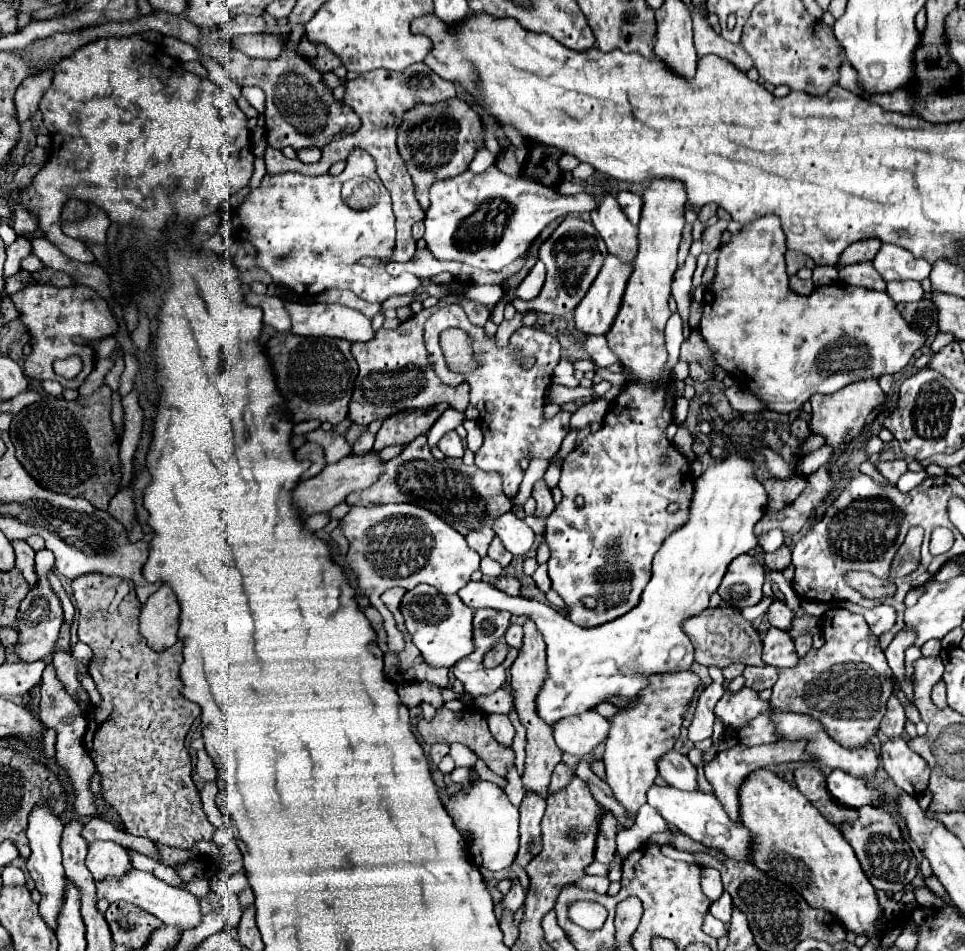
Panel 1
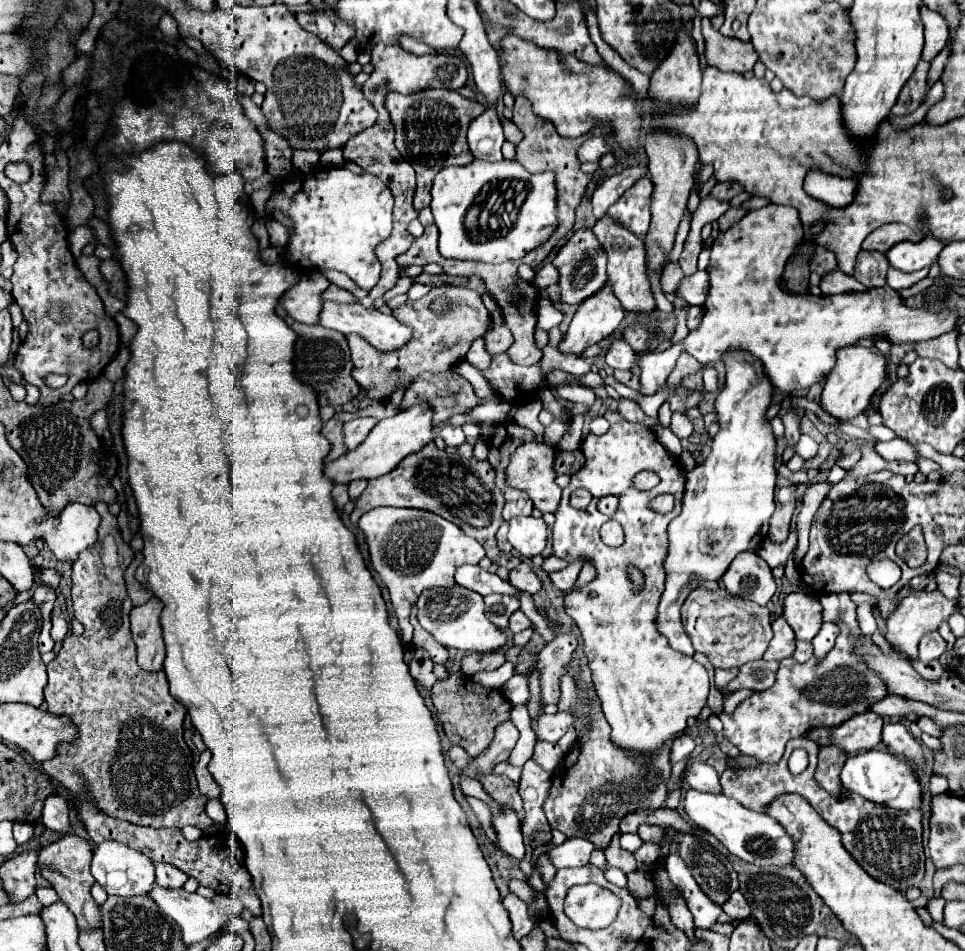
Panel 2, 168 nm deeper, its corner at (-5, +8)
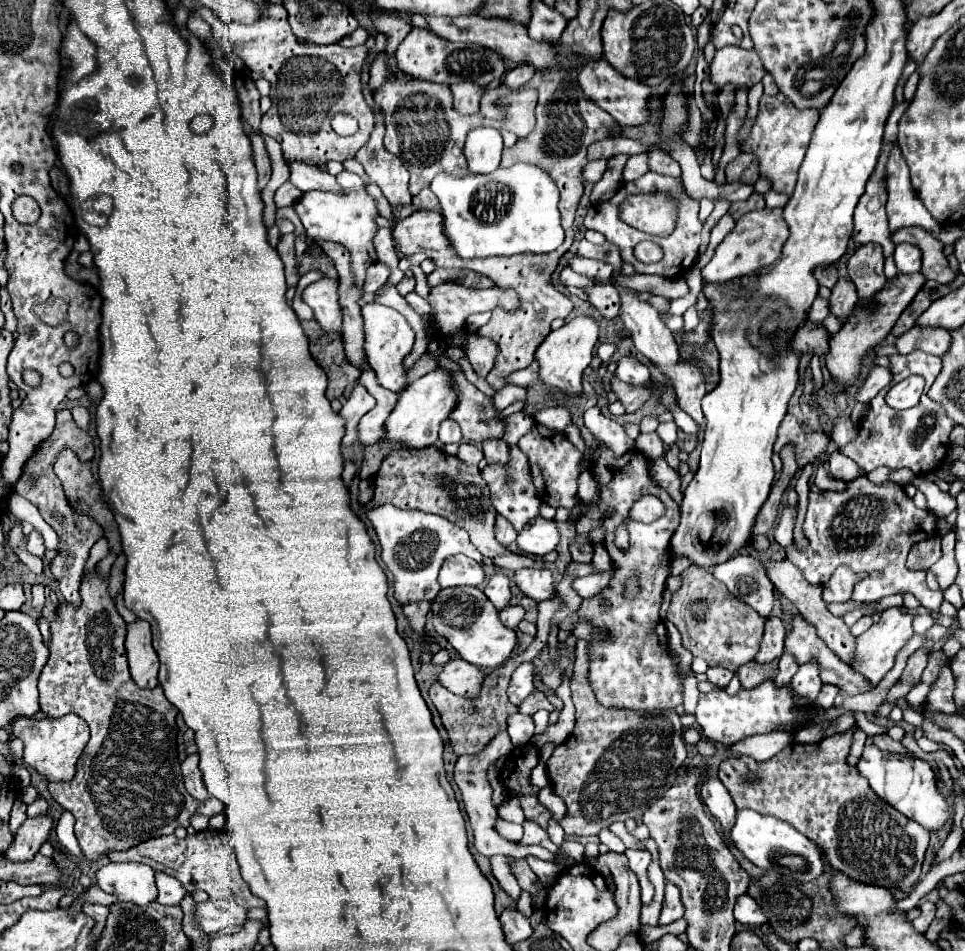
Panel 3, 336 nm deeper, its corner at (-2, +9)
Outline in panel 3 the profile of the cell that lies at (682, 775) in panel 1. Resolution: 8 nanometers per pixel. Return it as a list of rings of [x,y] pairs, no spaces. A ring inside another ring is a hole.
[[[708,778],[700,786],[700,796],[708,812],[720,822],[722,836],[726,838],[726,842],[730,842],[730,828],[734,826],[734,820],[736,820],[736,806],[728,790],[722,786],[722,782],[718,782],[718,778]]]

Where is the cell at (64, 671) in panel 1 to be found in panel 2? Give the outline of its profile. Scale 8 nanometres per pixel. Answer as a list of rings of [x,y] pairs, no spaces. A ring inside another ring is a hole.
[[[53,617],[53,629],[51,629],[53,641],[61,643],[67,635],[69,635],[69,623],[63,617]]]

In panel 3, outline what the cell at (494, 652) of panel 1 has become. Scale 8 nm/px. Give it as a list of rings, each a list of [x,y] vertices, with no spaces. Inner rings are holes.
[[[452,658],[438,674],[436,680],[446,686],[452,694],[458,694],[462,698],[474,700],[480,694],[480,686],[484,680],[484,672],[476,666],[470,666],[462,658]]]

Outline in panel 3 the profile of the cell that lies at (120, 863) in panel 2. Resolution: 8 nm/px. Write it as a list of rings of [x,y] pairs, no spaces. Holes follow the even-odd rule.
[[[108,864],[96,872],[98,886],[118,896],[122,902],[132,902],[136,906],[148,906],[156,902],[158,890],[154,882],[154,870],[146,864]]]

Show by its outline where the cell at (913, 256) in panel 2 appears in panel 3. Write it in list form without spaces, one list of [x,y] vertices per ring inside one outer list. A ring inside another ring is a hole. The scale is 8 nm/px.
[[[908,242],[896,244],[894,260],[896,260],[898,272],[902,272],[902,274],[920,272],[920,266],[922,266],[922,252],[920,252],[918,246],[912,246],[912,244],[908,244]]]

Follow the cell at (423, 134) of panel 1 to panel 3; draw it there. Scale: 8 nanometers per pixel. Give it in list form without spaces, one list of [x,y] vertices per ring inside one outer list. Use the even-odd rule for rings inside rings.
[[[368,4],[368,16],[372,18],[376,30],[386,36],[386,48],[384,52],[388,54],[388,68],[390,68],[390,78],[386,84],[382,84],[378,90],[374,90],[374,102],[380,106],[380,110],[386,116],[386,136],[384,136],[384,148],[402,158],[408,172],[410,172],[410,194],[416,196],[424,186],[432,182],[432,178],[438,172],[448,172],[448,174],[466,174],[466,158],[462,154],[464,138],[472,128],[478,126],[494,126],[500,128],[500,122],[490,122],[486,120],[480,112],[472,116],[462,116],[454,110],[452,106],[452,92],[448,84],[434,84],[426,80],[418,80],[408,76],[398,68],[396,62],[396,50],[398,44],[402,42],[402,36],[408,36],[412,26],[396,16],[396,14],[386,14],[378,8],[372,8]]]

